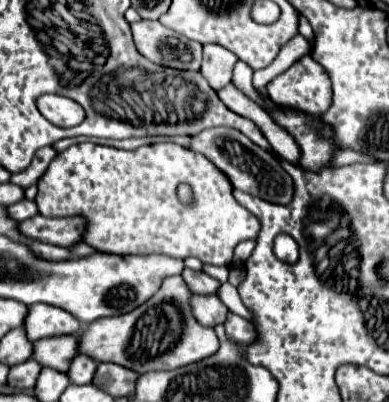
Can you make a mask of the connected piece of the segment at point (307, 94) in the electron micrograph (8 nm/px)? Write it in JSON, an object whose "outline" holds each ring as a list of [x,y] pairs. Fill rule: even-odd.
{"outline":[[[296,62],[268,84],[267,93],[273,102],[312,116],[324,114],[332,102],[330,78],[318,62]]]}

